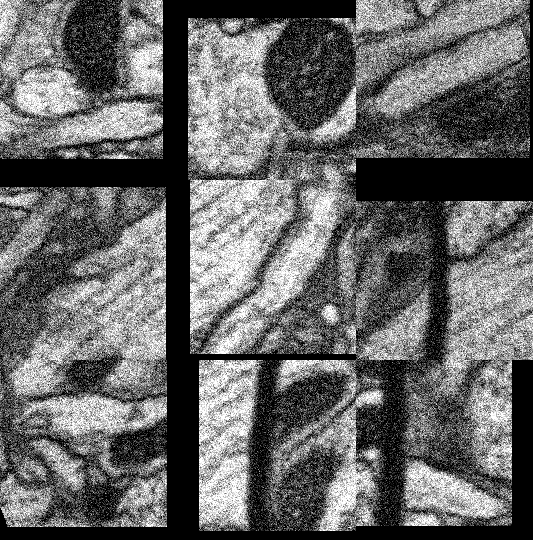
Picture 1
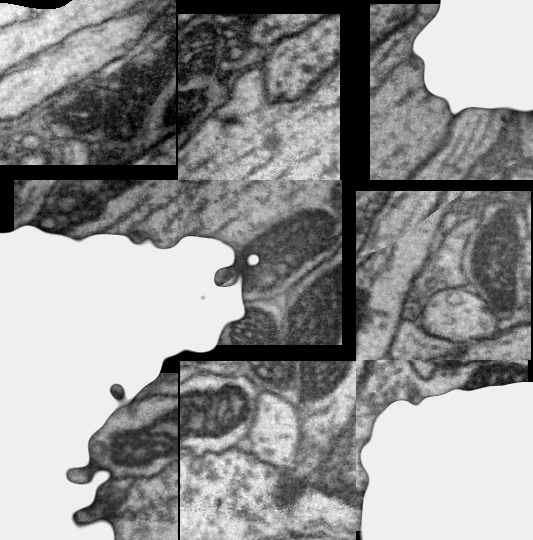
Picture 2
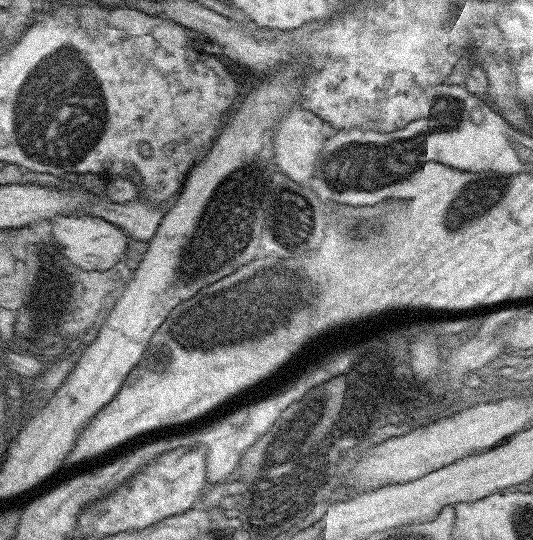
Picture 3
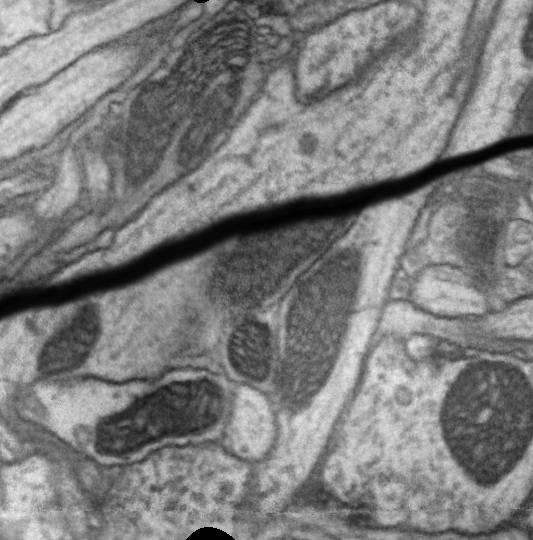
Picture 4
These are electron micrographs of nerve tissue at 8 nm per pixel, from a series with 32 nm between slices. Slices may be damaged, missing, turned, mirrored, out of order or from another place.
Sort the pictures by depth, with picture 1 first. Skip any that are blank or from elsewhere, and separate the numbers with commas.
1, 2, 3, 4

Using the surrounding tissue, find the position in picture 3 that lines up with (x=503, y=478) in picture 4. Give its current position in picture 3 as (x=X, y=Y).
(x=51, y=49)

